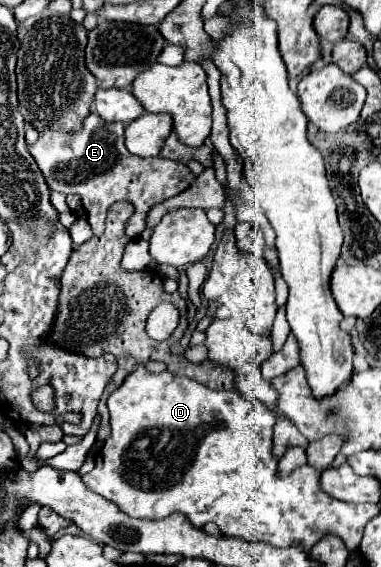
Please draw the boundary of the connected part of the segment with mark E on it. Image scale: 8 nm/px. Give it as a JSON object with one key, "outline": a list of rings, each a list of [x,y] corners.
{"outline":[[[91,113],[79,133],[47,131],[33,147],[29,147],[29,151],[43,171],[49,189],[65,195],[77,193],[81,197],[93,235],[103,233],[109,205],[117,201],[129,201],[135,207],[135,213],[127,221],[125,233],[127,237],[135,239],[145,229],[147,211],[155,203],[183,193],[195,183],[195,175],[187,165],[173,163],[169,159],[131,155],[123,145],[123,131],[123,123],[107,123],[97,113]]]}

